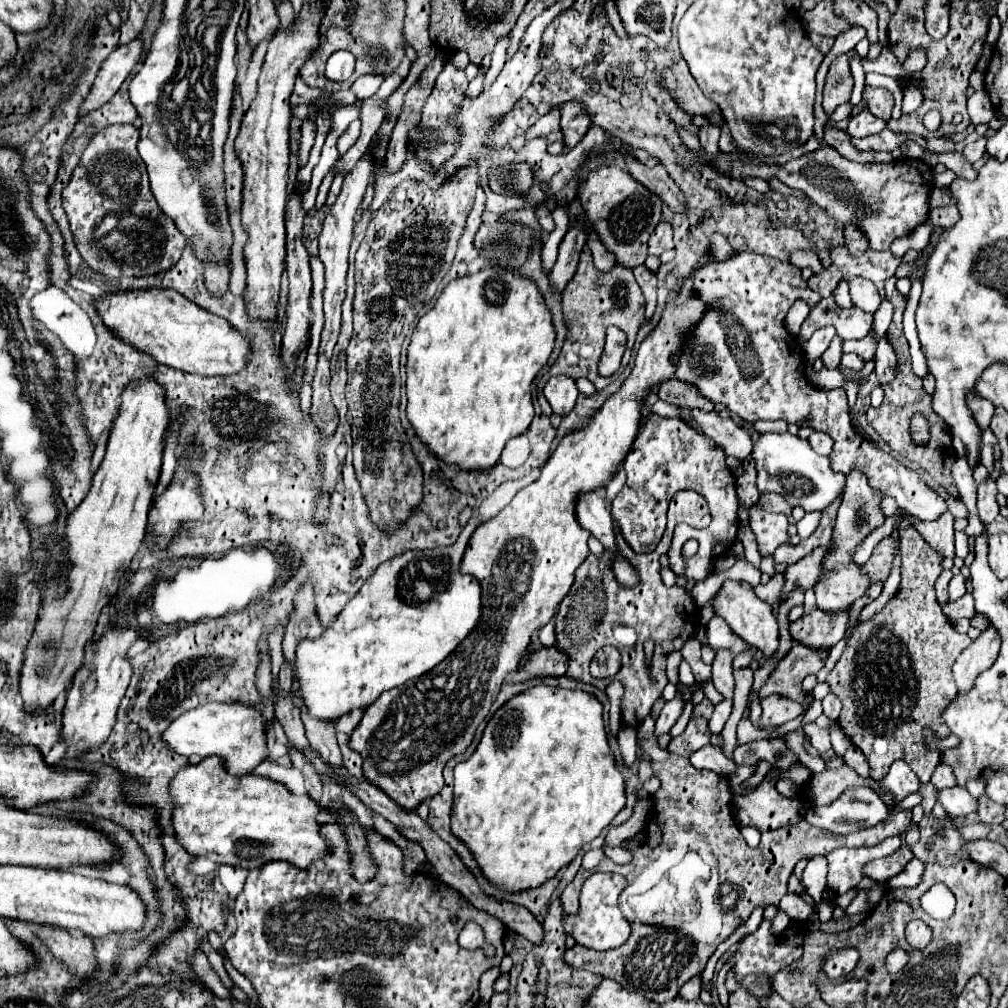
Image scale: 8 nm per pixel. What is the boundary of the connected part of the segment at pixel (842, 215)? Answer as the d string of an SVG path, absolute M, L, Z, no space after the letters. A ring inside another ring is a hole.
M822 146L816 152L794 158L784 166L768 166L768 164L752 164L738 160L736 154L720 154L718 170L728 174L732 162L732 176L758 176L758 178L780 178L786 186L804 192L812 202L820 204L842 224L858 226L868 242L870 250L888 250L894 238L908 236L928 218L928 194L932 190L932 170L922 160L898 160L890 164L858 164L842 154L838 154L832 146Z

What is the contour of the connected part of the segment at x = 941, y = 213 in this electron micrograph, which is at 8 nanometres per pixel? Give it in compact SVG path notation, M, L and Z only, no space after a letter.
M956 206L934 208L934 210L932 210L932 216L930 216L930 222L932 222L934 226L942 226L944 230L952 228L958 220L960 220L960 212L958 212Z

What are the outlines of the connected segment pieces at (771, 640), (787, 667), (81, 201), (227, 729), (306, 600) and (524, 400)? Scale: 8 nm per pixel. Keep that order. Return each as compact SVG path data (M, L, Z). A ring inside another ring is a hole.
M726 580L720 588L720 592L714 596L714 612L718 616L722 616L726 620L726 624L732 628L732 632L736 632L746 644L760 650L766 660L778 650L778 624L776 624L772 606L762 602L754 594L754 590L748 582Z
M794 644L792 650L778 662L778 666L772 670L766 684L760 688L758 698L768 698L772 694L784 696L788 700L804 702L806 694L802 692L802 680L818 672L824 666L824 652L806 648L802 644Z
M112 124L102 128L88 142L70 182L62 190L62 204L68 216L76 248L84 262L108 278L120 280L128 276L152 276L170 270L182 256L184 236L180 236L172 218L160 212L148 184L146 166L138 156L138 128L132 124ZM106 214L118 218L114 236L102 236L102 246L92 248L94 230Z
M210 702L202 704L194 710L184 712L178 716L164 732L162 732L164 744L180 754L180 756L220 756L224 760L224 768L232 772L234 776L252 772L264 758L268 758L266 748L266 724L260 716L260 712L254 706L244 704L220 704Z
M306 580L300 586L300 592L296 594L294 600L294 610L292 616L286 624L282 640L283 656L290 665L294 664L294 650L298 646L298 640L302 638L318 638L322 632L318 614L316 614L316 604L314 604L314 592L312 592L312 582Z
M484 268L484 270L480 270L472 276L452 280L444 288L444 292L440 294L434 308L420 318L420 322L416 324L416 328L412 332L412 338L410 338L408 362L406 362L406 376L408 376L408 380L406 380L406 396L408 396L406 418L408 418L410 426L414 428L416 436L422 440L422 444L426 444L428 450L438 460L442 460L446 464L456 464L458 468L464 468L468 472L470 470L480 470L480 472L490 470L494 464L498 464L506 442L528 430L528 426L534 418L530 382L542 370L542 366L548 362L548 358L552 354L552 348L554 348L554 328L552 328L552 322L550 322L550 312L546 310L544 300L542 300L540 292L538 292L538 288L532 280L528 280L520 272L510 272L510 270L504 270L504 268Z

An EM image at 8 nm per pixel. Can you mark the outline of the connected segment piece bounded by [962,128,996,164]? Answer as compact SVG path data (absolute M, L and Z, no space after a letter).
M990 128L990 130L986 132L986 136L978 138L978 140L976 140L976 142L972 142L972 144L968 144L968 146L964 148L964 152L962 152L962 154L964 154L964 156L966 156L966 158L972 162L972 164L974 164L974 162L978 162L978 160L984 156L988 134L994 134L994 132L996 132L996 130L992 130L992 128Z

